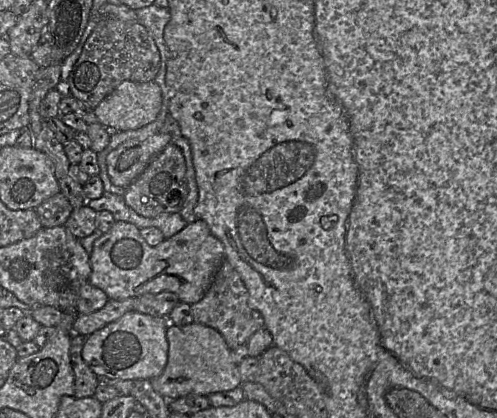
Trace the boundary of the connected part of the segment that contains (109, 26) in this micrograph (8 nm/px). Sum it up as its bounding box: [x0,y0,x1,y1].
[68,18,160,109]

